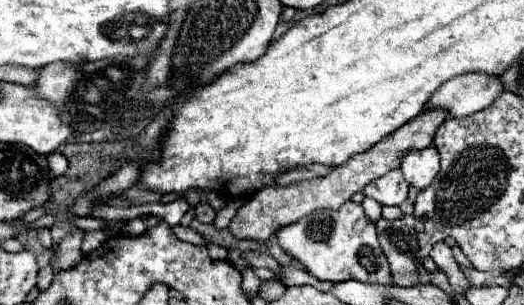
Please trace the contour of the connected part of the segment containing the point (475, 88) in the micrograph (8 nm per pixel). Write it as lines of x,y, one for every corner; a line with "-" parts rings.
460,75
460,79
444,83
424,109
444,109
450,117
462,119
488,107
502,91
500,79
488,79
488,75

